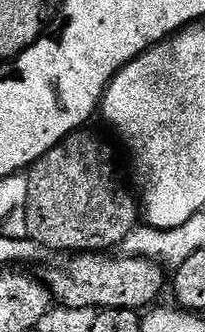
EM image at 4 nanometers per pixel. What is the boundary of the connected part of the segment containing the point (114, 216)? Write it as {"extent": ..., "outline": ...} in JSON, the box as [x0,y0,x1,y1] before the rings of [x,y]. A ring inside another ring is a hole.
{"extent":[26,131,140,255],"outline":[[[75,131],[54,149],[48,150],[39,161],[28,170],[30,190],[26,204],[28,219],[28,238],[35,246],[47,251],[59,249],[69,255],[102,253],[110,251],[113,245],[121,246],[127,235],[140,225],[140,205],[134,197],[118,182],[118,169],[110,149],[98,137],[87,131]]]}

